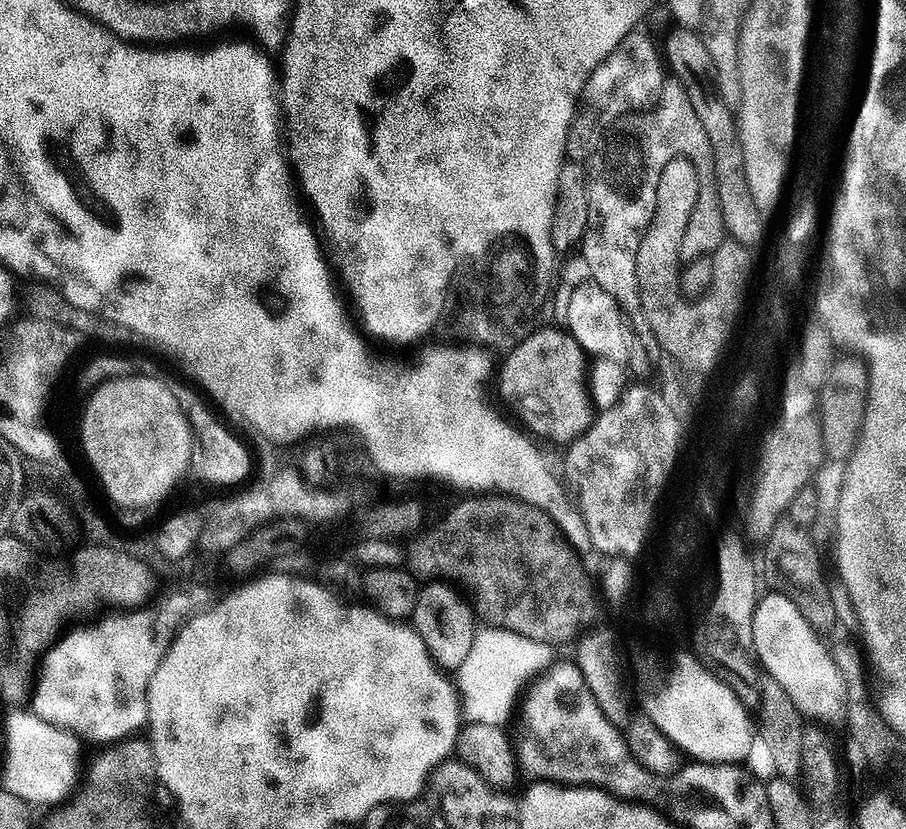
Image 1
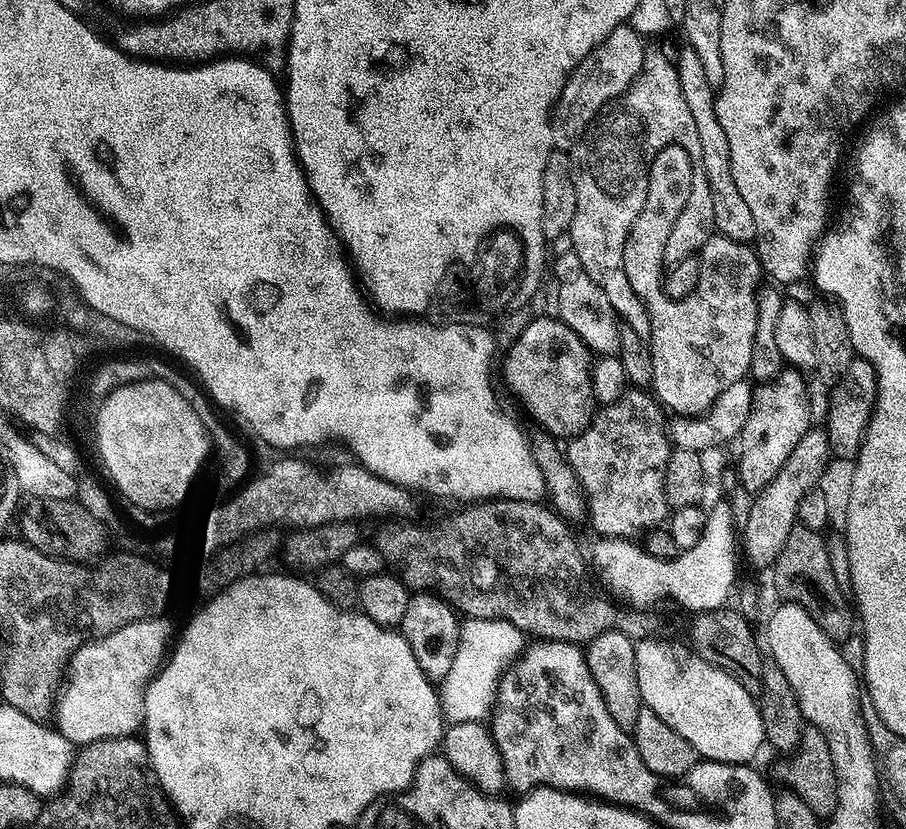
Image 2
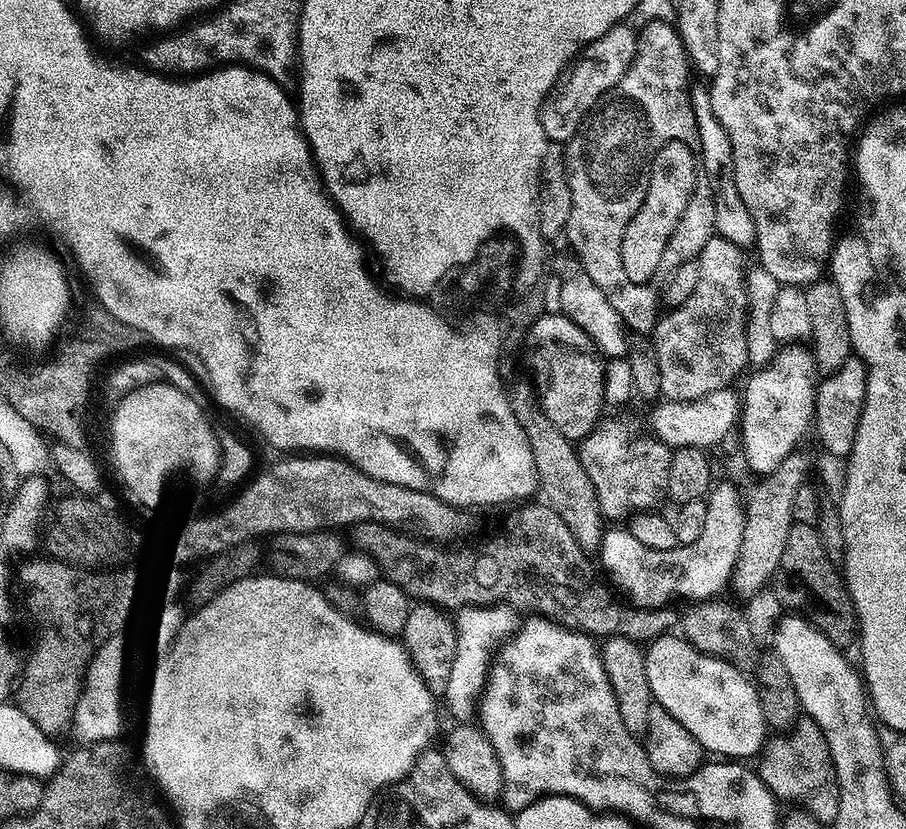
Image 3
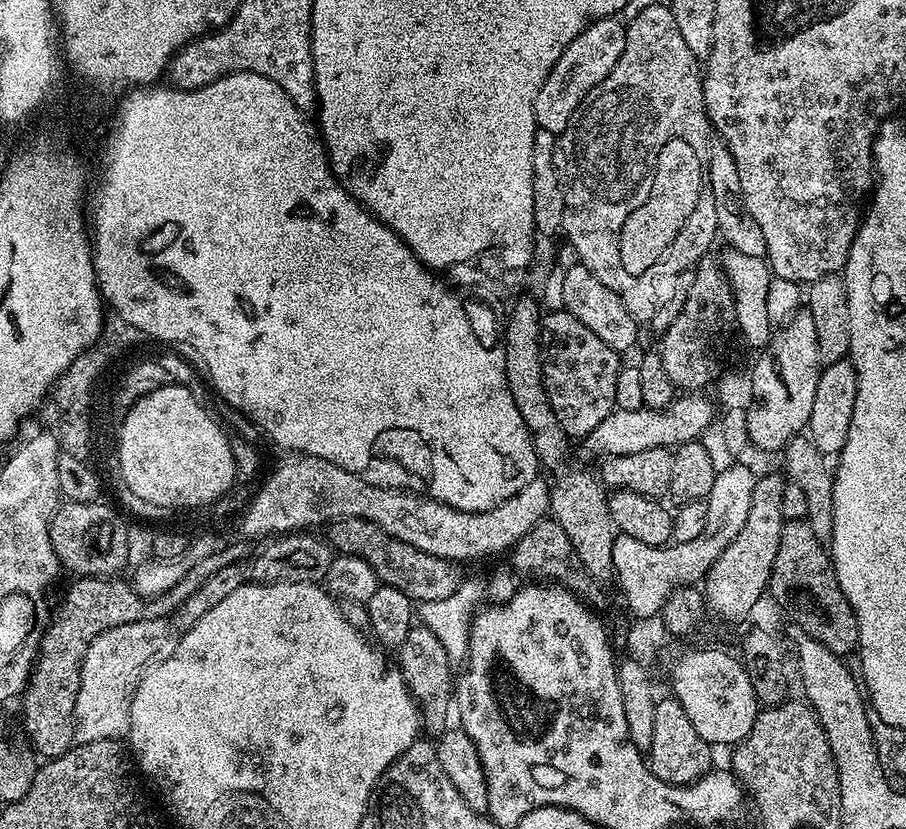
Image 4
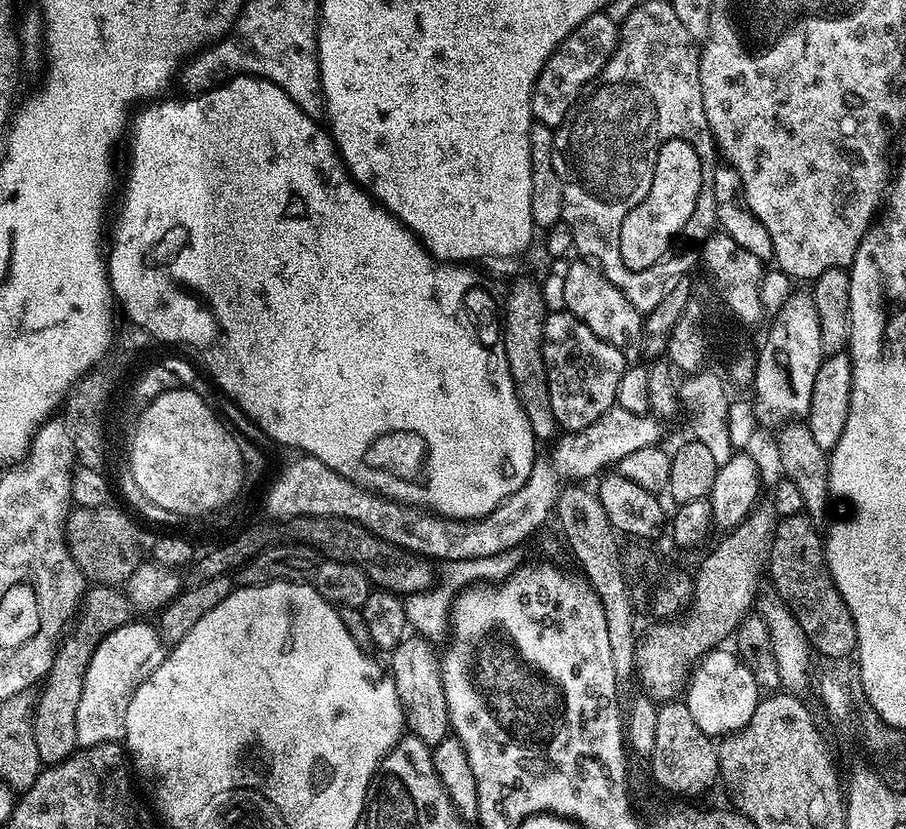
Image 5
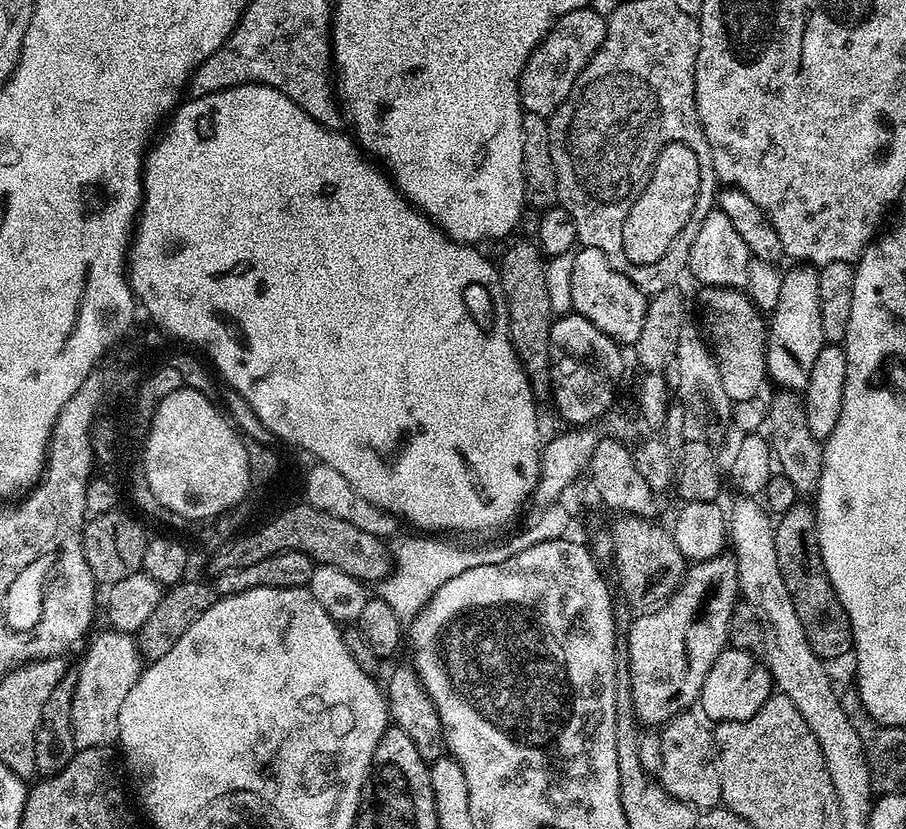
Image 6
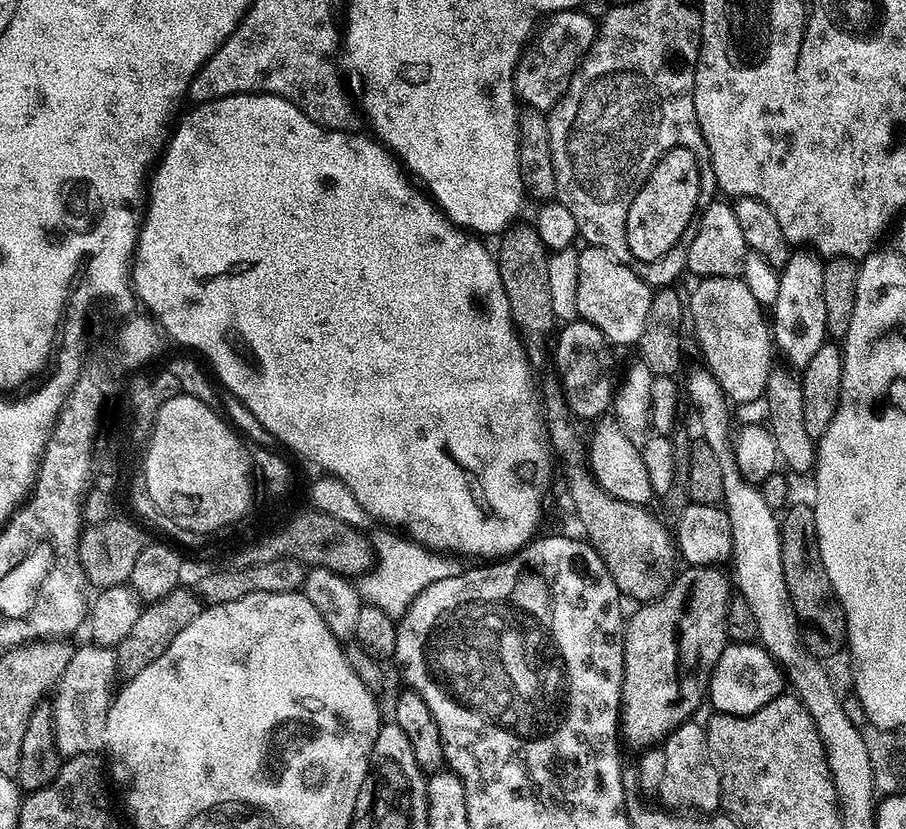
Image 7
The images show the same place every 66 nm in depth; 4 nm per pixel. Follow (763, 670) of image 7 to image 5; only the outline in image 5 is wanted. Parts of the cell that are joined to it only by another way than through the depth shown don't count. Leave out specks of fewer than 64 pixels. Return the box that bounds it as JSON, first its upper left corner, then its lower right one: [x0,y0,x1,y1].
[686,648,762,738]

